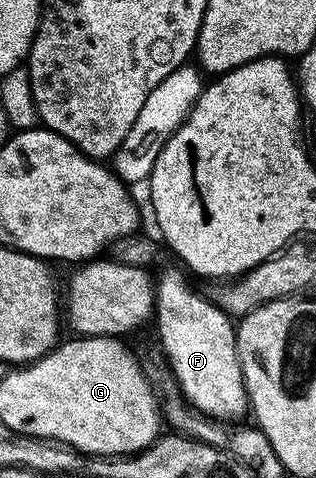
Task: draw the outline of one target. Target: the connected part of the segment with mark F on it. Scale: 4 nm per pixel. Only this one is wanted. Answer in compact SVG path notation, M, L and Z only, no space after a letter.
M180 267L169 268L159 276L159 295L155 325L157 336L161 339L161 348L169 359L169 368L173 371L176 387L184 396L189 407L202 412L214 422L237 422L241 415L250 411L249 396L245 393L243 370L239 366L237 353L237 329L234 317L228 316L223 309L217 307L212 299L200 296L191 285L185 281L186 273Z

